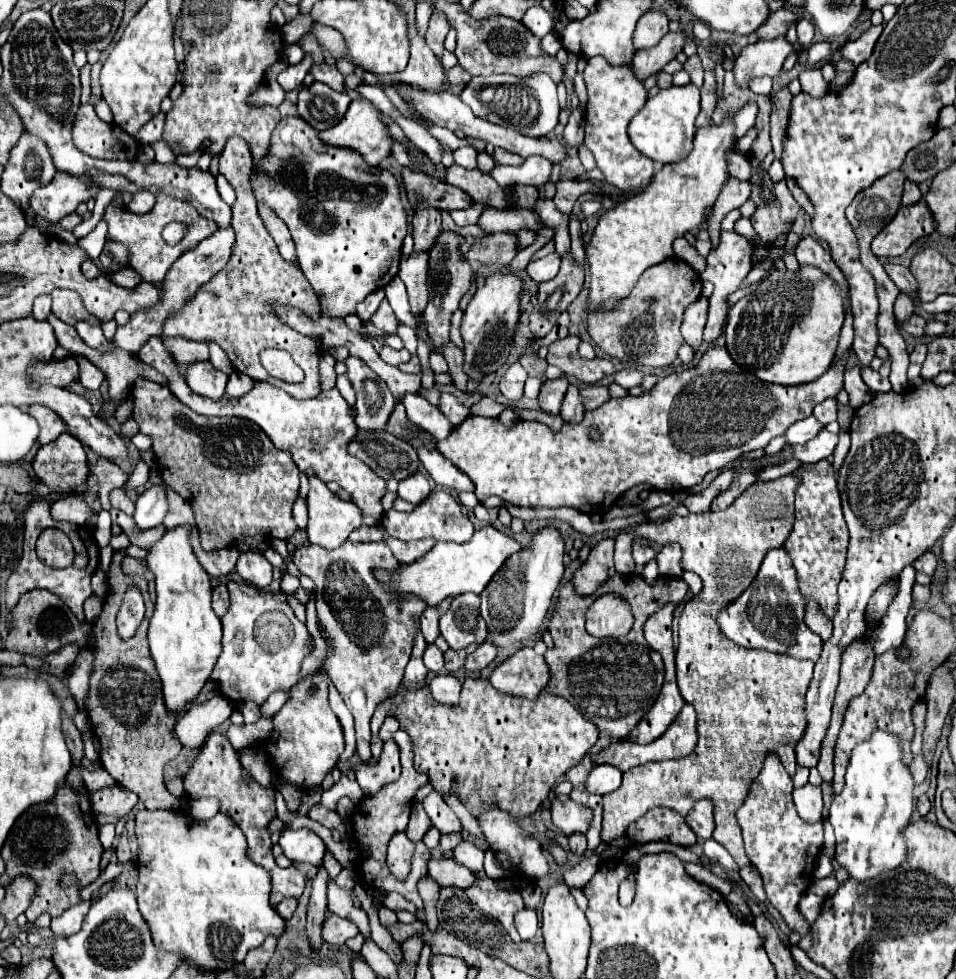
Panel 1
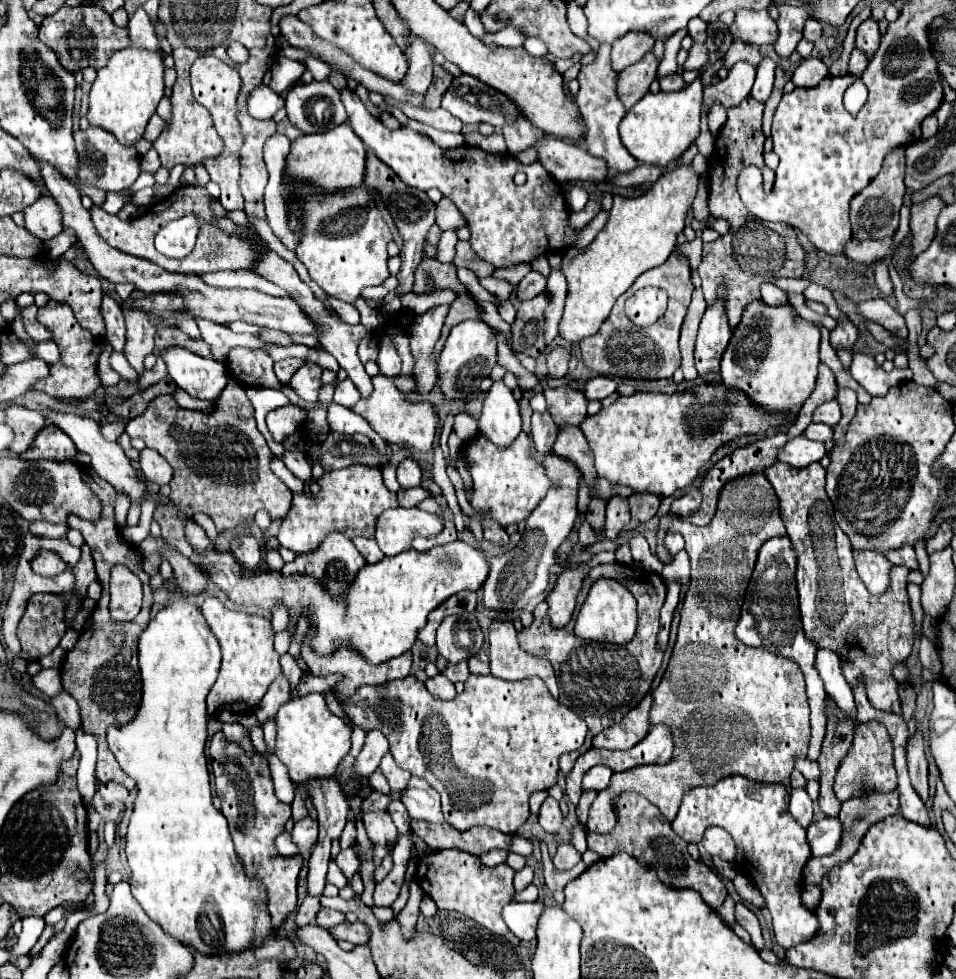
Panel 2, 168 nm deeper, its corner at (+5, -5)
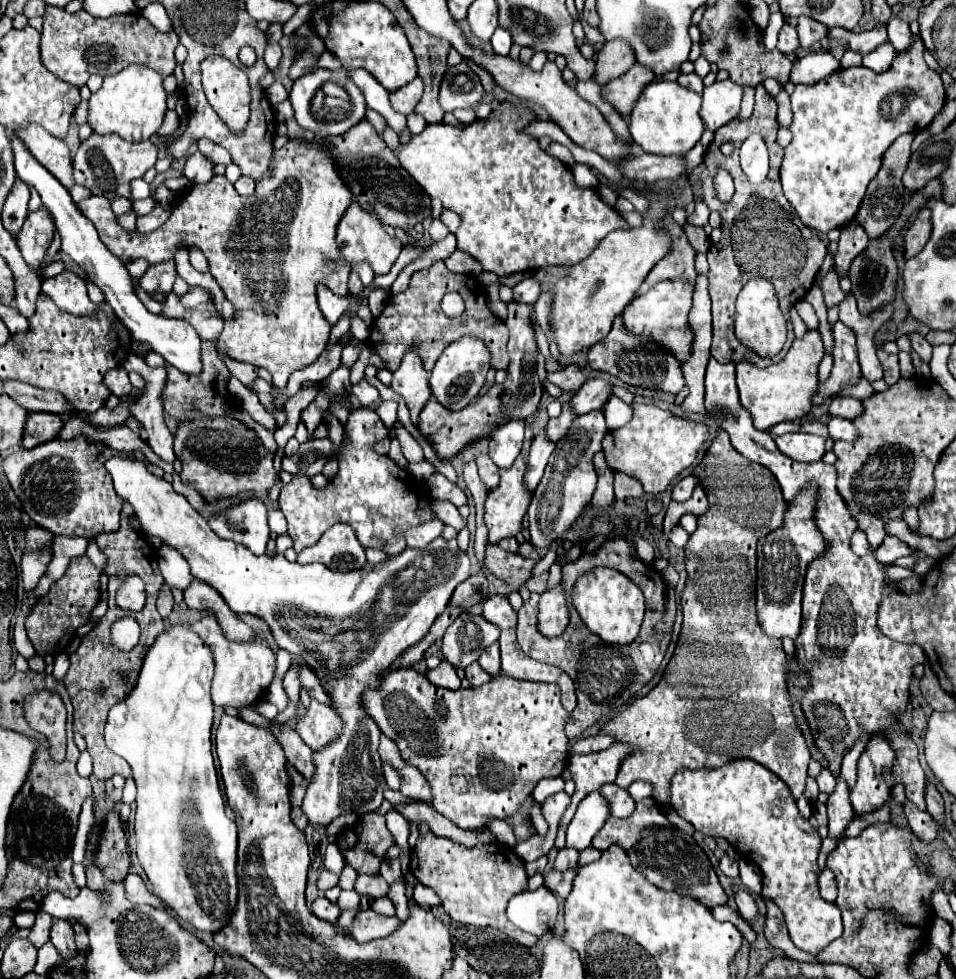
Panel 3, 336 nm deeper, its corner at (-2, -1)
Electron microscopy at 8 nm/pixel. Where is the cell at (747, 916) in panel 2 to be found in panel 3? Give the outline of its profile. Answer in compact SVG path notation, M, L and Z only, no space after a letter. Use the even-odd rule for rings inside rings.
M737 891L735 893L735 903L737 903L737 909L739 909L739 915L747 921L747 923L753 923L759 915L759 909L753 901L753 897L747 893L747 891Z

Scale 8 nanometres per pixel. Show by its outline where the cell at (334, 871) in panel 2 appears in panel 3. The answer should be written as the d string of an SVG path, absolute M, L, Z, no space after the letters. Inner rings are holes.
M323 870L318 878L317 887L320 891L326 891L338 885L339 876L328 870Z

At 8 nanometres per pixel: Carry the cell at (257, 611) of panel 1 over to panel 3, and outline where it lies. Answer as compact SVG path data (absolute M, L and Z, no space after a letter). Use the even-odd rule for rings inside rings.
M205 615L201 621L193 623L193 631L199 633L201 639L205 639L205 643L213 649L215 655L215 677L211 687L213 703L217 707L231 705L235 709L257 705L265 697L277 669L275 653L267 645L267 639L261 633L253 633L251 641L229 641L215 615Z

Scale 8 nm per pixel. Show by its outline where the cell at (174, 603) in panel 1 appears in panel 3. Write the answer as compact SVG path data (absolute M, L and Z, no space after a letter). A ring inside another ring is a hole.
M187 623L173 625L155 639L153 647L145 655L145 661L143 661L143 667L141 667L135 689L129 693L127 699L117 703L109 711L109 717L107 717L107 723L105 723L105 743L107 743L107 747L131 765L133 779L137 783L137 815L135 815L137 857L139 857L139 863L141 863L149 883L153 885L153 895L163 899L179 915L179 919L189 923L193 929L205 931L205 933L217 933L229 923L233 911L237 909L237 895L239 895L237 873L235 873L235 867L237 867L237 827L235 827L235 821L231 821L225 815L225 805L223 805L223 797L221 797L221 789L219 789L219 781L217 781L217 771L215 771L215 765L213 765L211 742L213 701L211 695L209 695L211 681L213 681L213 651L209 651L209 647L205 647L205 641L199 639L199 635L195 631L191 631L191 625L187 625ZM189 851L207 851L207 863L201 861L201 857L191 855Z

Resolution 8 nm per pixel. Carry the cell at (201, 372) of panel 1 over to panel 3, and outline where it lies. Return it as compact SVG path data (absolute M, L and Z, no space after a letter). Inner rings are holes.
M11 133L11 147L13 147L13 157L15 157L17 177L37 189L37 193L43 199L43 205L49 209L49 213L55 219L57 231L63 239L61 251L67 253L87 273L87 277L105 293L105 301L113 307L119 321L129 329L131 337L137 341L149 343L155 353L159 353L169 365L177 367L179 371L183 371L187 375L199 375L203 371L203 361L201 361L201 339L195 333L195 329L187 321L169 319L169 317L153 315L151 311L147 311L147 307L139 301L139 297L133 291L133 283L131 283L129 271L125 269L123 261L117 259L101 243L93 223L79 211L77 203L69 195L69 191L45 167L41 167L41 163L37 163L37 159L33 159L33 155L29 155L29 149L25 147L25 143L21 143L21 139L17 139L15 133Z

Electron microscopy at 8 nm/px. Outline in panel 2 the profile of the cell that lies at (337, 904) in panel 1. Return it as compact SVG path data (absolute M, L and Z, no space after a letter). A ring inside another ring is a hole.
M320 909L316 915L316 925L324 927L324 929L332 929L342 921L344 921L344 913L340 913L336 909Z

